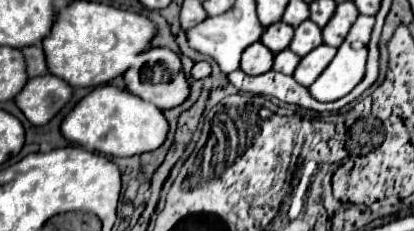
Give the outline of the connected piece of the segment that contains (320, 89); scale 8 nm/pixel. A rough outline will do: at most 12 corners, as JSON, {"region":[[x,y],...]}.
{"region":[[373,16],[351,26],[309,86],[319,102],[349,94],[365,74]]}

